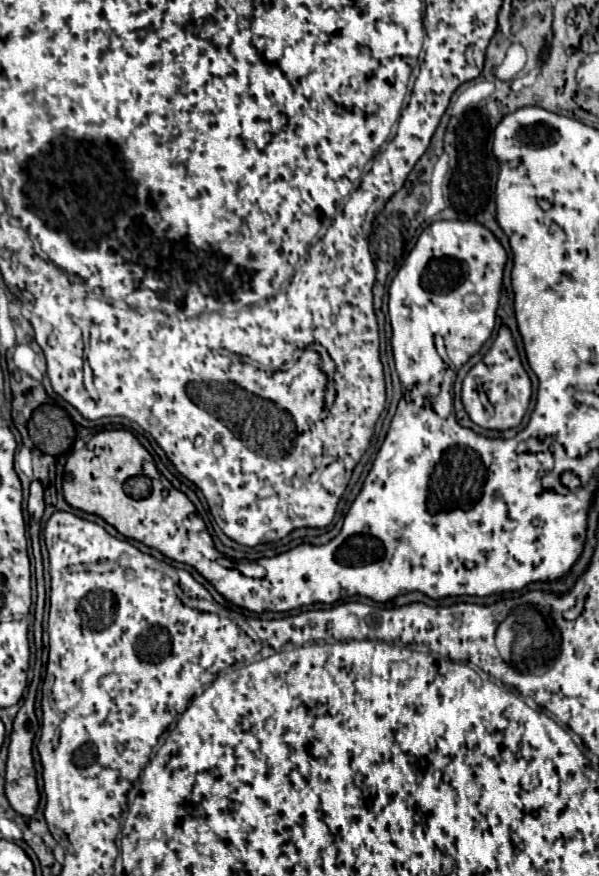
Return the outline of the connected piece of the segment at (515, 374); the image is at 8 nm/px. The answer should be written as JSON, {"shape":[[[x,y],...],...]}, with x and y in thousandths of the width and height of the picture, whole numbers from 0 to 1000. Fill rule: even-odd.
{"shape":[[[838,371],[820,395],[820,400],[806,406],[806,411],[783,422],[773,434],[773,463],[786,479],[806,489],[816,491],[850,491],[873,479],[880,463],[883,463],[888,453],[888,438],[863,402],[860,388],[853,384],[853,377]],[[800,434],[806,445],[800,445]]]}

